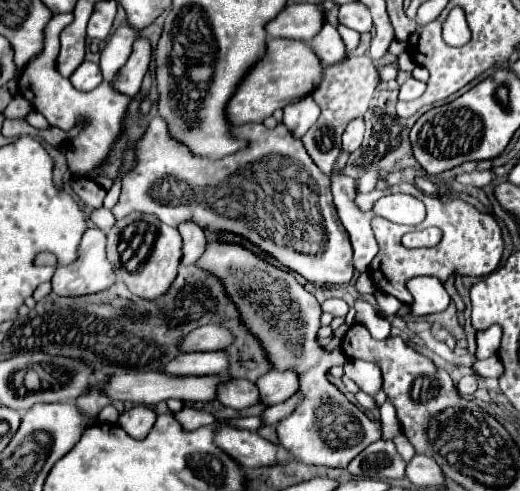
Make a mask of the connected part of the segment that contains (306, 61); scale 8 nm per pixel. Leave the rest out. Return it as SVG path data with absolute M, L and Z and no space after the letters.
M268 38L268 52L264 60L252 68L242 84L238 86L236 94L226 106L228 120L234 126L246 124L246 122L262 122L264 118L272 116L274 110L284 108L288 104L294 104L296 100L308 96L314 92L316 84L320 82L322 76L322 62L320 58L312 52L312 48L302 42L302 40L288 40L288 38Z

